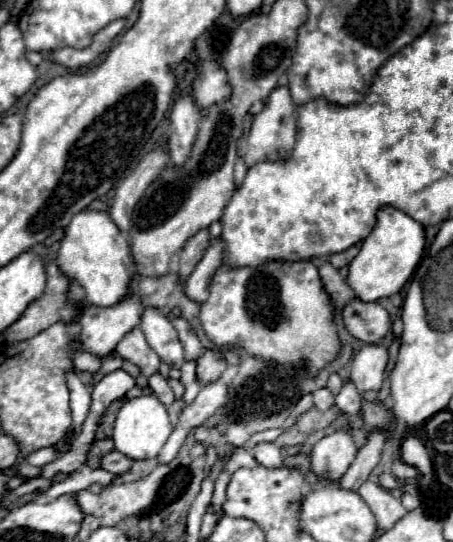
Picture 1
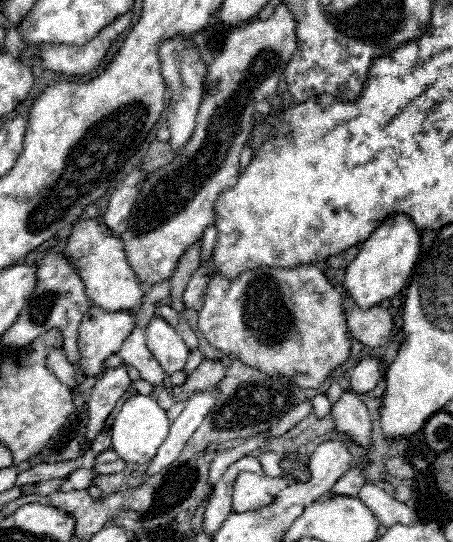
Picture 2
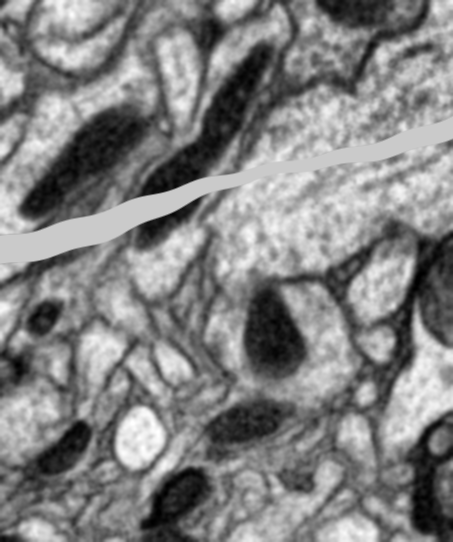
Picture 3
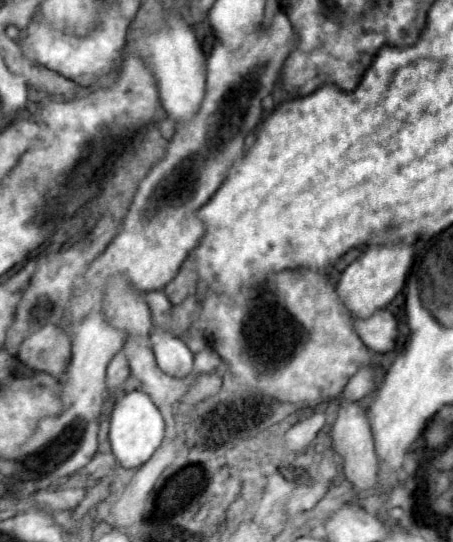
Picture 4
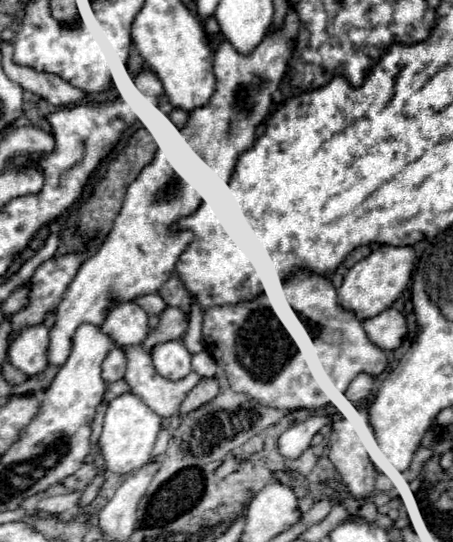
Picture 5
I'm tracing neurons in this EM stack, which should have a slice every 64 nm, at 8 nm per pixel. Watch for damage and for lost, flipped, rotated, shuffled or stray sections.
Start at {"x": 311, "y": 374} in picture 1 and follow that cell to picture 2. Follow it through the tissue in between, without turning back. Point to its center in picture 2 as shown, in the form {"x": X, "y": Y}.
{"x": 291, "y": 323}

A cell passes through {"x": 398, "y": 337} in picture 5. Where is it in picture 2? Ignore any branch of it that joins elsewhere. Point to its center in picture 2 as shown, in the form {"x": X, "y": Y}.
{"x": 373, "y": 328}

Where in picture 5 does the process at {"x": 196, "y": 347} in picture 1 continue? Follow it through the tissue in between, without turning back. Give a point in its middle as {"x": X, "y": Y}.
{"x": 153, "y": 305}

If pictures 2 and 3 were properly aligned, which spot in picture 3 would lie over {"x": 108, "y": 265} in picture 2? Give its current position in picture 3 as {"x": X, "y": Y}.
{"x": 111, "y": 277}

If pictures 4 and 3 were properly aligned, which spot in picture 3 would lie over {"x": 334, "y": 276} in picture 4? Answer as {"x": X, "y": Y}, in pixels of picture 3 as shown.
{"x": 337, "y": 289}

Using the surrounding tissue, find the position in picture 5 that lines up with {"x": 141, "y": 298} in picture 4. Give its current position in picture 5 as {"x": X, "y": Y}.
{"x": 136, "y": 301}

